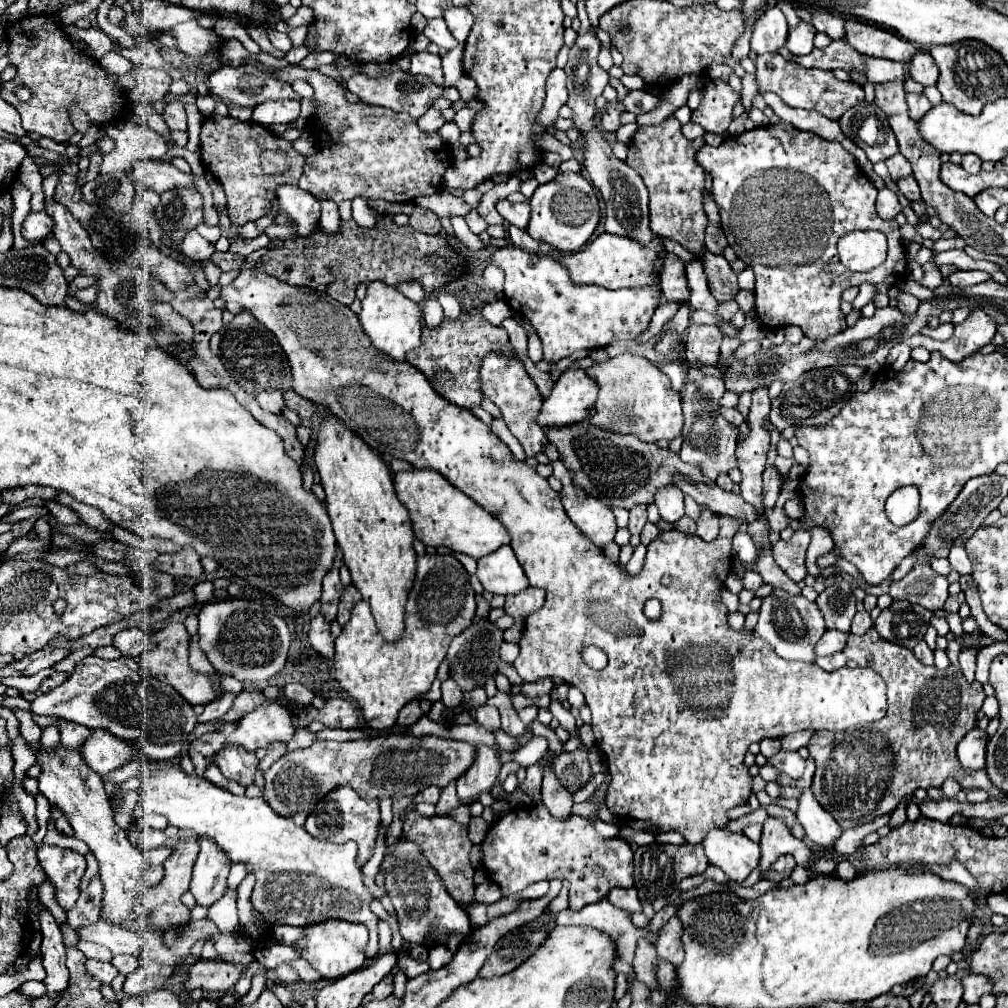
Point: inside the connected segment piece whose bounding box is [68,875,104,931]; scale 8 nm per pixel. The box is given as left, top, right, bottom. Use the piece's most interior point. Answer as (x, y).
(86, 910)

